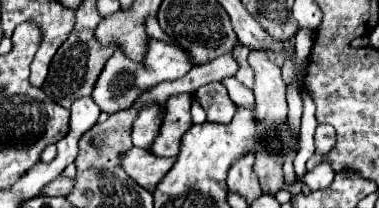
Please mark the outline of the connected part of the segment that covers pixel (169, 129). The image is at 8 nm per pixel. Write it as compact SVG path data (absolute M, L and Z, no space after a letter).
M188 93L171 96L168 99L168 110L156 140L152 142L150 152L156 156L178 156L180 140L186 130L192 126L191 96Z

